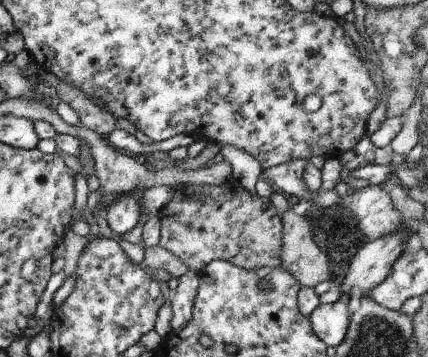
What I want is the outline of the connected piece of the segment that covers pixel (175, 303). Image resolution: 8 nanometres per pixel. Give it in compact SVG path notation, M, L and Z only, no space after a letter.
M187 272L176 278L176 286L171 291L170 304L171 319L169 326L171 331L181 330L191 318L192 306L195 300L195 293L198 287L198 273Z

